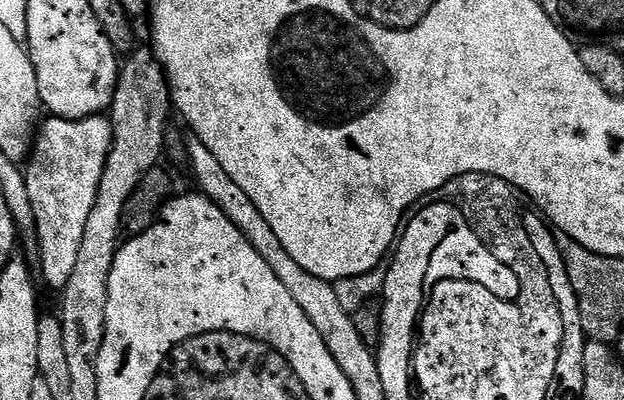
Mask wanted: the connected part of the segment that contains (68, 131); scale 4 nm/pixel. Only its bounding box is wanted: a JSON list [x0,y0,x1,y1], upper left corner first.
[25,115,113,291]

